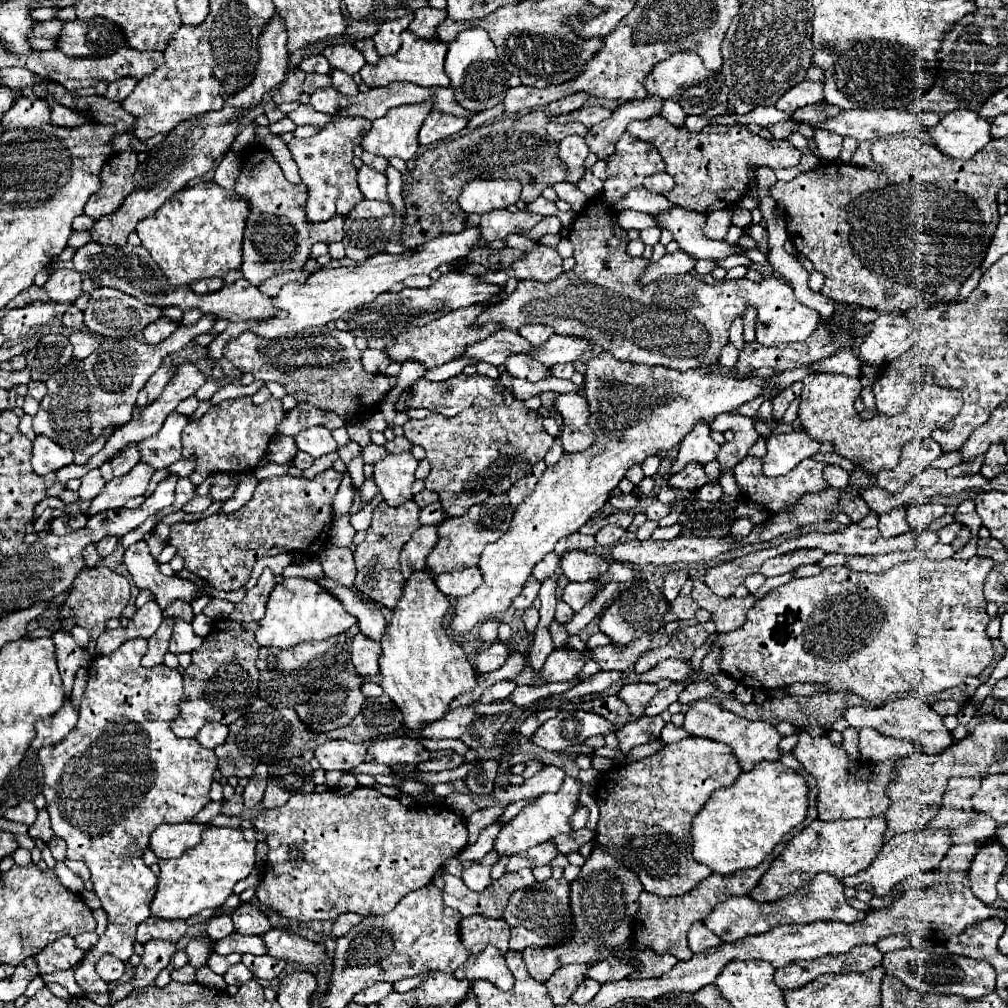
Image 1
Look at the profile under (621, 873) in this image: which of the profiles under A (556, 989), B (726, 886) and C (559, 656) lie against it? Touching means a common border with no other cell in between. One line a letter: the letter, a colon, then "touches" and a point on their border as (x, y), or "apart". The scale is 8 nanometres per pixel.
A: touches (564, 965)
B: touches (637, 911)
C: apart

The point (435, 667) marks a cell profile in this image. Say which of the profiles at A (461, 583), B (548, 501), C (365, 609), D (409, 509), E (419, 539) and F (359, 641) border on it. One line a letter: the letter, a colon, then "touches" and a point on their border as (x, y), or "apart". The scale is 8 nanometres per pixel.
A: touches (439, 589)
B: touches (451, 634)
C: touches (384, 631)
D: touches (401, 594)
E: touches (413, 573)
F: touches (378, 657)

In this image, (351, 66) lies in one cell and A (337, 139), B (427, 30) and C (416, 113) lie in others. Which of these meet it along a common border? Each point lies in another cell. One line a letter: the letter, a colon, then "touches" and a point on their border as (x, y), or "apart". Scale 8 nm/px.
A: apart
B: apart
C: apart

